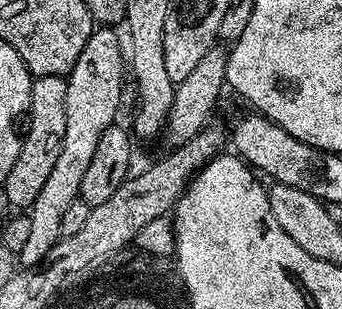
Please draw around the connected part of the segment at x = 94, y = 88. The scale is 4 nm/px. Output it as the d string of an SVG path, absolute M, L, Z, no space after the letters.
M96 28L91 31L77 64L66 75L67 99L65 100L65 140L61 140L61 153L53 163L51 174L41 187L37 200L29 207L29 237L18 257L24 267L34 267L43 262L47 253L60 239L61 219L69 204L79 197L81 179L89 168L97 140L101 132L118 118L119 101L123 98L123 74L125 78L125 50L119 47L119 38L111 28Z

